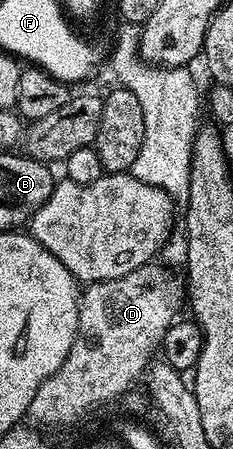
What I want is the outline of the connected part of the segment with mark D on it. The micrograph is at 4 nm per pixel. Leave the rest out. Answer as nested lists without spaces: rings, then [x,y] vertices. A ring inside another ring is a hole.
[[[149,262],[122,278],[89,283],[81,291],[78,332],[70,346],[70,354],[66,354],[66,362],[38,386],[30,402],[27,419],[33,420],[33,425],[60,428],[63,424],[72,424],[91,408],[115,396],[123,397],[129,391],[127,388],[145,375],[150,364],[148,359],[157,355],[163,336],[178,320],[180,304],[182,308],[186,300],[181,277],[179,280],[176,276],[168,276],[169,269],[161,267]]]

